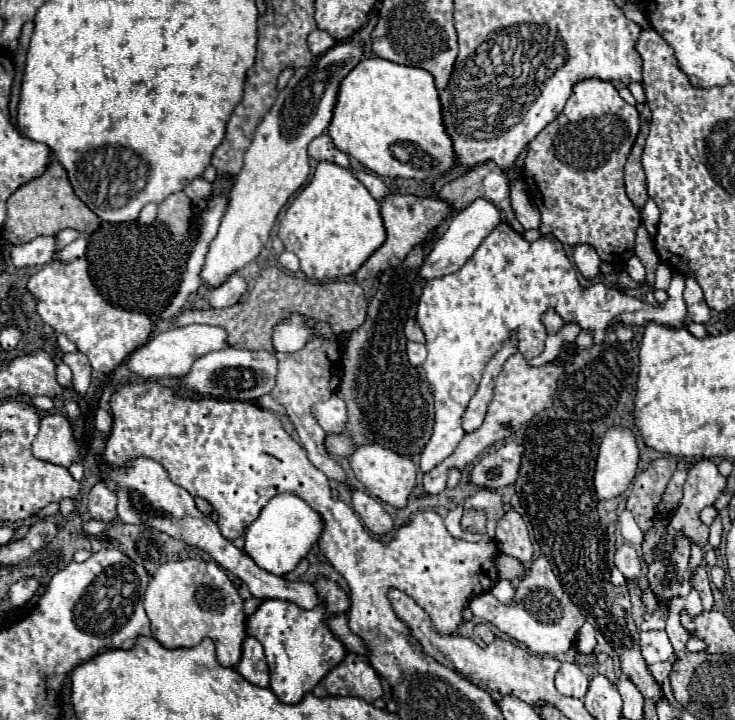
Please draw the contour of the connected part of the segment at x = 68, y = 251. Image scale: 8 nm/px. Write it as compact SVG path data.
M79 236L75 242L71 242L69 246L65 246L61 252L57 252L57 260L73 260L73 258L79 258L79 256L85 256L85 248L87 248L87 236Z

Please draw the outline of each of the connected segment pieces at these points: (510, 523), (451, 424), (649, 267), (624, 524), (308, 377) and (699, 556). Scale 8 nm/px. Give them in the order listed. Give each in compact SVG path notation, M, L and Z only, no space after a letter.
M515 510L505 512L503 518L497 522L497 546L501 552L521 562L531 560L533 546L529 540L529 532L523 518Z
M507 222L495 226L461 270L429 280L419 298L415 318L427 338L427 360L423 362L423 370L427 372L435 400L433 436L421 454L421 472L431 472L439 462L453 454L465 436L461 428L465 406L477 392L489 358L503 346L513 330L517 330L519 336L519 352L531 360L539 356L545 346L547 332L541 324L541 314L547 308L555 308L565 322L577 322L581 328L593 330L595 342L603 342L609 324L621 322L633 326L655 320L665 326L681 328L687 316L683 288L685 278L675 274L667 290L667 302L657 308L631 298L613 286L591 284L589 288L581 288L575 268L553 236L541 236L535 242L527 242Z
M641 224L637 228L637 238L635 238L635 256L643 262L645 270L647 270L647 284L651 286L653 284L653 278L655 278L655 268L659 264L659 258L657 258L657 252L653 248L653 240L651 236L647 234L645 226Z
M623 510L619 514L619 528L621 528L621 536L627 542L631 542L631 544L641 544L643 542L643 532L635 524L635 520L633 520L633 516L631 516L629 510Z
M315 338L313 342L307 342L307 346L295 354L279 354L277 352L277 360L279 360L279 374L277 374L277 384L271 392L271 396L285 406L285 412L289 416L289 420L293 422L299 440L307 452L307 458L311 460L311 464L315 468L319 468L329 480L339 482L339 484L347 484L347 474L345 470L329 456L327 448L325 448L325 430L319 426L317 418L313 416L313 404L325 402L331 398L331 394L335 392L335 388L339 386L339 378L341 378L341 356L343 350L339 348L339 340L321 340Z
M693 544L693 546L691 546L691 562L689 562L689 572L691 572L691 576L697 572L697 566L701 566L701 562L703 562L703 550L701 550L701 546Z

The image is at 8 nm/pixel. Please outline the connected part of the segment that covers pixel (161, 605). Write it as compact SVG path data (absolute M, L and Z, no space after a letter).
M181 560L163 564L147 586L145 612L151 620L151 636L163 648L193 648L203 638L211 638L221 666L233 668L241 660L247 620L243 598L215 562Z

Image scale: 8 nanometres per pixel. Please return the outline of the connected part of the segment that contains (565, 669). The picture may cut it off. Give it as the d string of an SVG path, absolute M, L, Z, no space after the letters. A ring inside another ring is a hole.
M563 662L563 666L555 676L555 686L563 696L583 698L587 692L587 684L589 684L587 676L581 672L577 664L571 664L571 662Z

